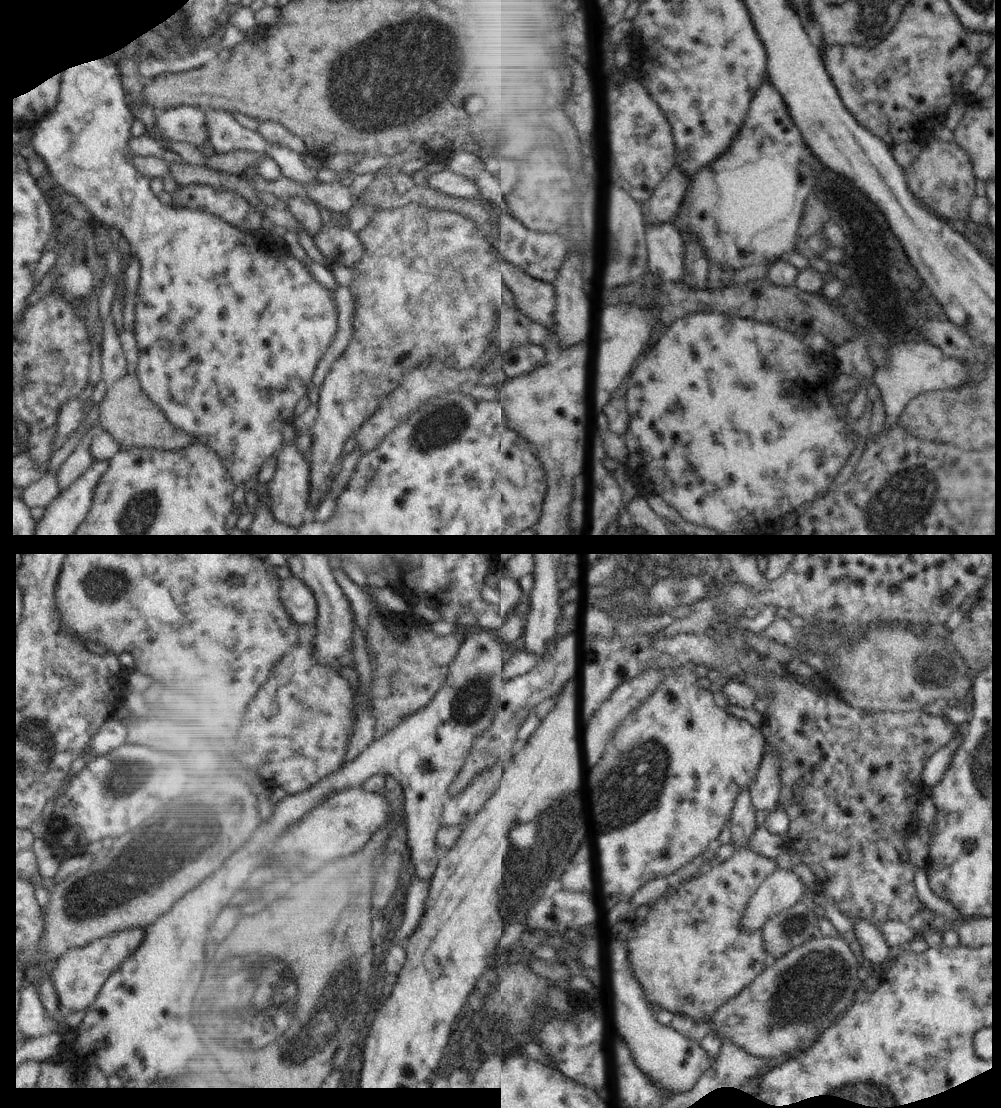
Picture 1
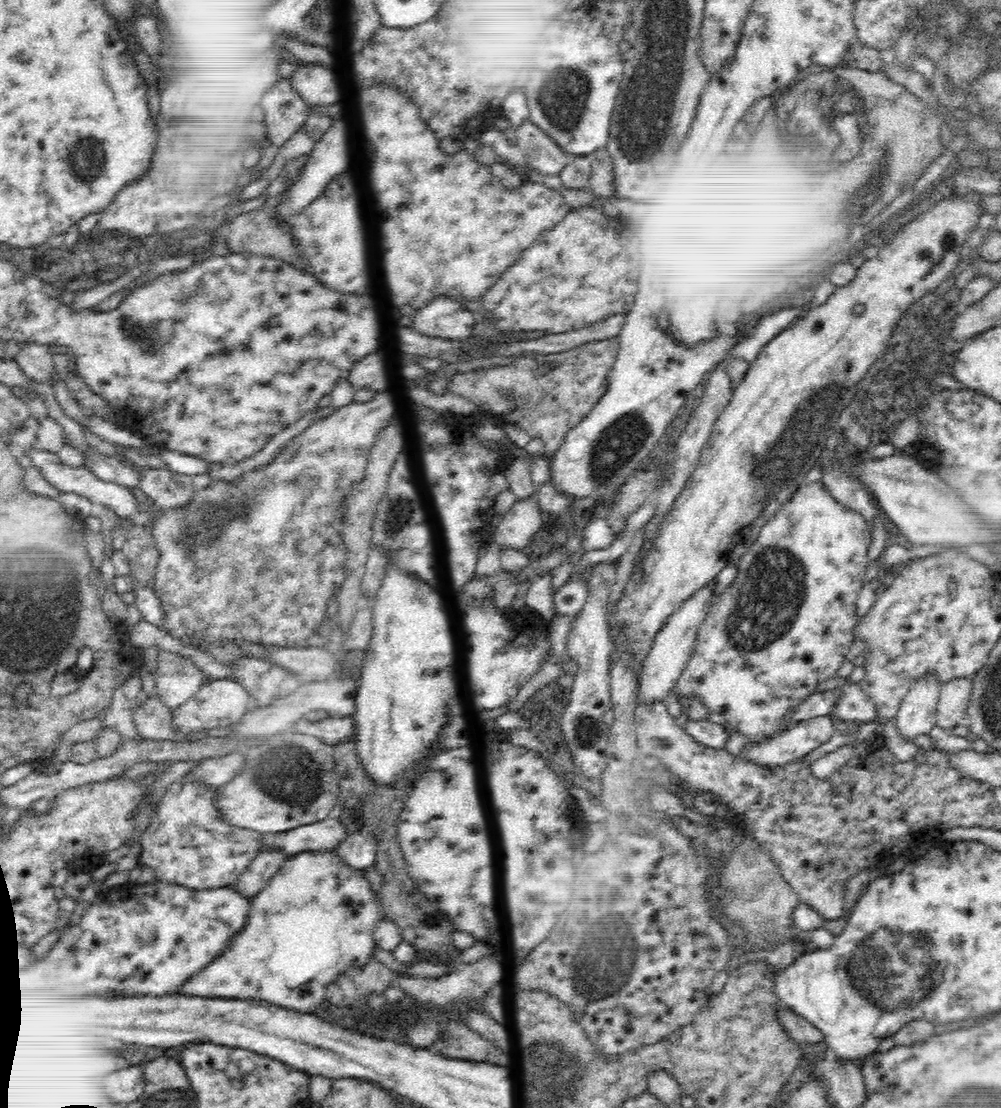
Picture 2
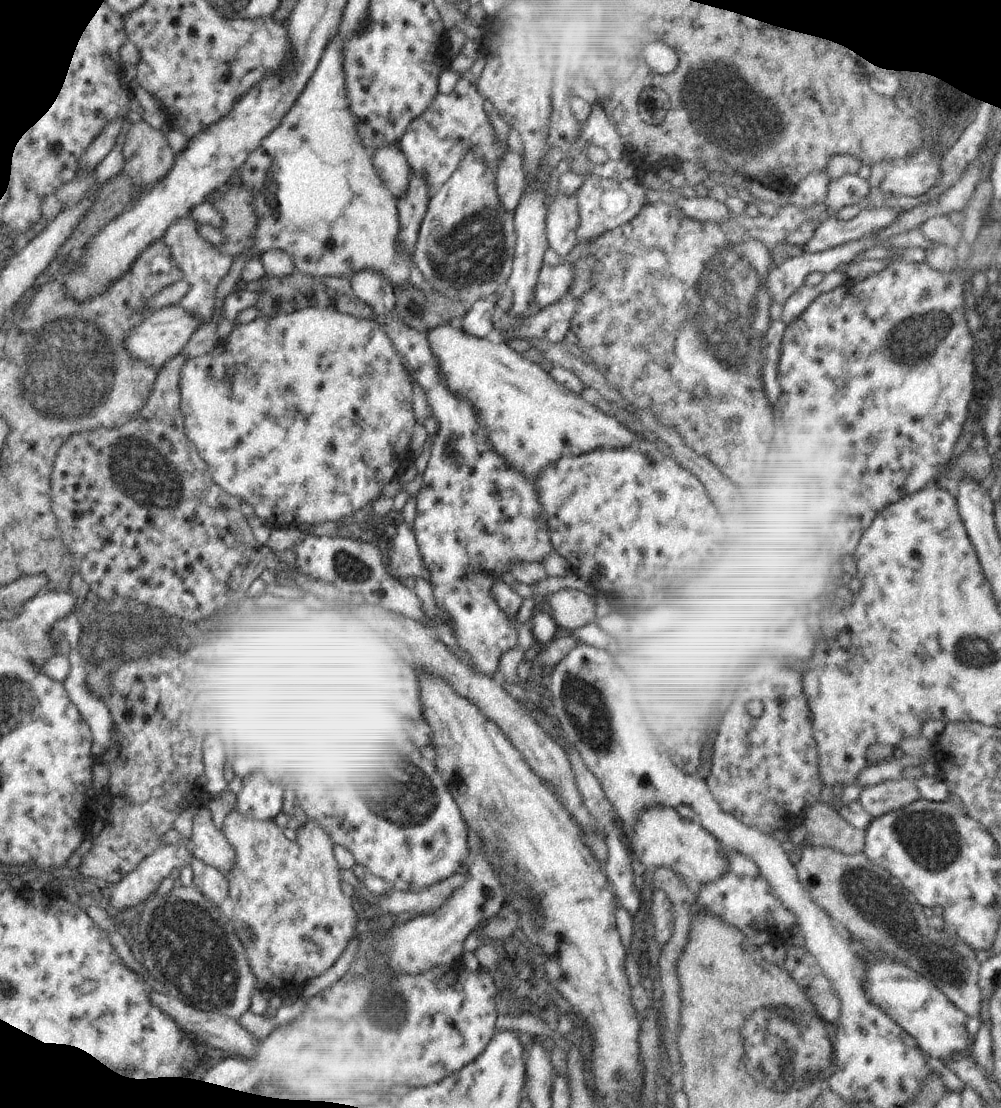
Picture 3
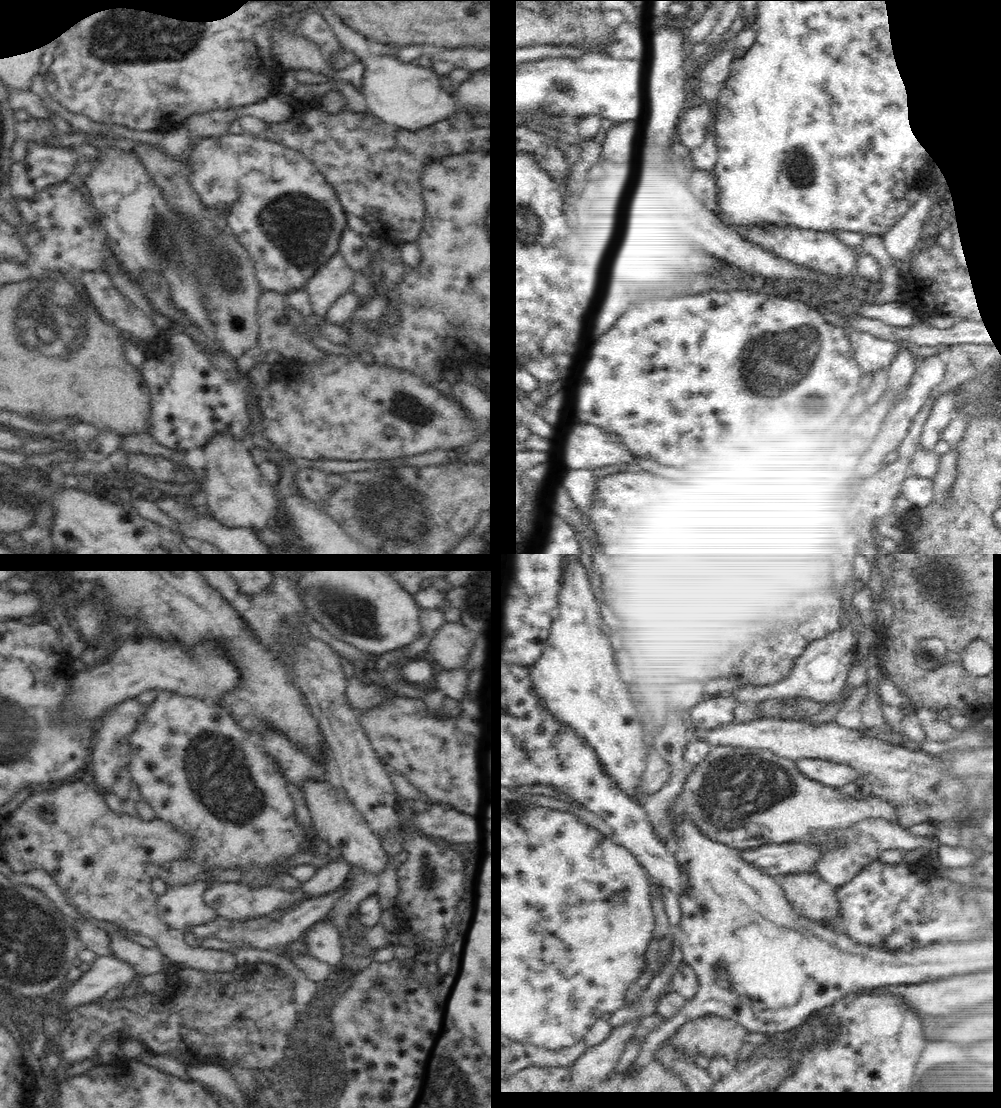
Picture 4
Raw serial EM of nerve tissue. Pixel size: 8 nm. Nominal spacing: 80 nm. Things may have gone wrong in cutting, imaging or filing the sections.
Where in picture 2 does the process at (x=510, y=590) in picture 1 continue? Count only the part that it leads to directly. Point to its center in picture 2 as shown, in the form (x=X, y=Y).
(x=512, y=533)

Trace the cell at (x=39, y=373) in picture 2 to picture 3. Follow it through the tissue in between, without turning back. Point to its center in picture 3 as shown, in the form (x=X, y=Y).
(x=942, y=229)

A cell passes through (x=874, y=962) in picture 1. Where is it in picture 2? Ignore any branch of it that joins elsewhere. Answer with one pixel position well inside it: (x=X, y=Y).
(x=995, y=770)

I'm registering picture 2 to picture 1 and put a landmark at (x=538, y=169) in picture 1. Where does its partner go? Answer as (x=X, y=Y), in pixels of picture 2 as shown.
(x=182, y=713)

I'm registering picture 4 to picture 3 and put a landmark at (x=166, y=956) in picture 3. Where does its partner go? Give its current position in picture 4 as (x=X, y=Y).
(x=0, y=959)

